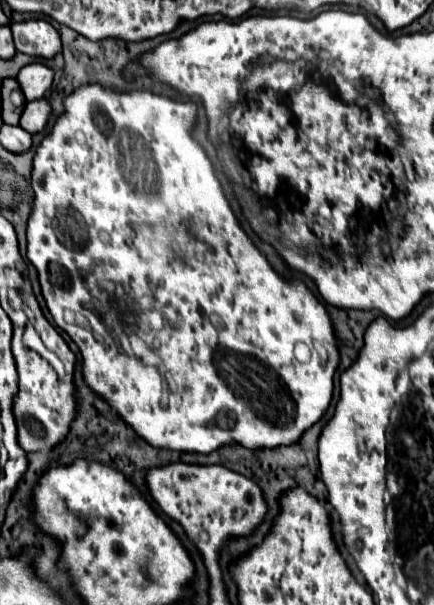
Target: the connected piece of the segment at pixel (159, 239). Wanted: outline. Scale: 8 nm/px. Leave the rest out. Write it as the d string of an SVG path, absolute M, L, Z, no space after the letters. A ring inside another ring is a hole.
M83 86L81 90L75 90L71 96L65 98L65 112L57 118L51 134L47 138L43 138L41 146L37 148L37 154L33 158L33 174L31 174L31 188L35 192L35 202L33 202L33 212L29 216L27 222L27 258L35 264L37 272L39 272L39 282L43 288L43 298L47 302L49 312L53 314L55 322L73 338L73 342L79 346L81 356L83 356L83 376L85 382L99 394L103 396L117 412L121 418L127 418L131 422L133 428L137 428L137 434L141 438L149 438L149 432L153 430L163 430L163 428L171 428L171 436L167 436L163 442L149 442L151 446L157 448L173 448L177 452L213 452L223 444L231 444L231 442L239 442L245 448L277 448L283 444L293 444L301 438L301 434L313 426L323 412L327 410L329 402L331 402L331 394L333 394L333 374L335 368L339 364L339 352L337 352L337 342L335 342L335 334L333 334L333 326L331 320L323 308L323 304L313 296L313 292L299 280L287 282L283 280L265 260L263 254L259 254L259 250L251 244L251 240L247 238L247 234L241 230L237 218L233 216L229 202L223 196L221 184L213 172L213 166L205 154L205 150L191 138L191 128L195 122L195 114L197 114L197 106L195 102L177 102L171 98L163 98L151 92L113 92L113 90L105 90L103 86ZM123 130L131 130L135 134L139 134L147 146L151 148L151 154L155 158L159 176L161 176L161 194L165 194L165 214L161 210L151 210L147 204L147 200L143 196L137 196L129 190L127 182L123 180L121 174L121 152L119 152L119 138ZM57 208L73 208L77 210L83 220L87 222L87 244L81 250L71 250L67 246L63 246L55 232L53 232L53 218L55 218L55 210ZM105 282L119 282L123 286L128 286L131 294L131 309L137 315L143 312L145 319L145 342L154 349L162 348L162 365L149 366L143 364L141 358L137 358L133 354L129 336L123 330L122 323L116 317L100 317L93 310L93 300L95 298L103 298L99 296L99 288L103 288ZM165 302L179 302L175 308L183 310L183 316L175 326L175 350L173 350L173 358L165 358L163 354L163 310L171 308Z

